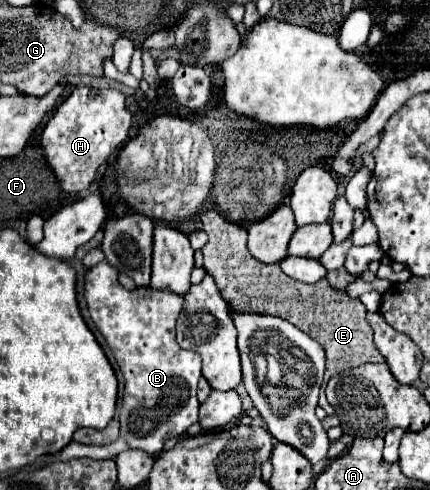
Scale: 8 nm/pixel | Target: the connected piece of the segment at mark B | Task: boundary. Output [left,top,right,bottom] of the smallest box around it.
[23,261,201,471]

